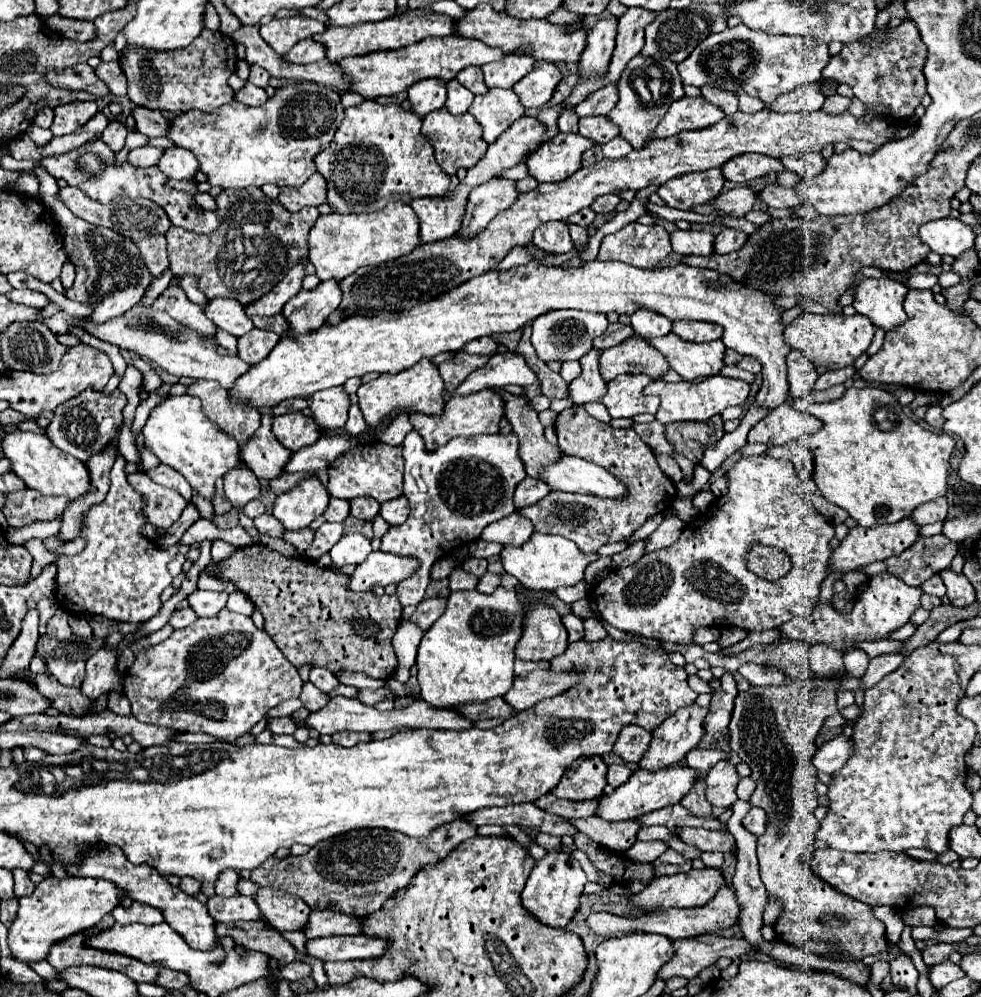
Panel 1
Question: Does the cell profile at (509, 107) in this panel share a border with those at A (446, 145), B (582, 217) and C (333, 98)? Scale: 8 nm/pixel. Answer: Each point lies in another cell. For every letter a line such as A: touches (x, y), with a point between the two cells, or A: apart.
A: touches (480, 126)
B: apart
C: apart

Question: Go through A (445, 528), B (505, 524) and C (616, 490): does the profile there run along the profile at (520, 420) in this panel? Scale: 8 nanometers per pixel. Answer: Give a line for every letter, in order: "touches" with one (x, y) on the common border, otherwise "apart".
A: touches (518, 452)
B: apart
C: touches (549, 465)

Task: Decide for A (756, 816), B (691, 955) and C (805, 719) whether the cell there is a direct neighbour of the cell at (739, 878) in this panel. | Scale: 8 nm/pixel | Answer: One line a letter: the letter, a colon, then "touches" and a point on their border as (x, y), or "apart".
A: touches (744, 827)
B: touches (751, 942)
C: touches (759, 868)

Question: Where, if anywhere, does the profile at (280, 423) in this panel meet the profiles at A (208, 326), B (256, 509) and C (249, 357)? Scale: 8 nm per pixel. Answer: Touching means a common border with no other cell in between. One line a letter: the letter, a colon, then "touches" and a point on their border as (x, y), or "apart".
A: apart
B: apart
C: apart

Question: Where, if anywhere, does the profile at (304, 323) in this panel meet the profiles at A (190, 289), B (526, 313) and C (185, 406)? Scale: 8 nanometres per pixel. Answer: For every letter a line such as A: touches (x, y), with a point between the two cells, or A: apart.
A: apart
B: touches (304, 333)
C: apart

